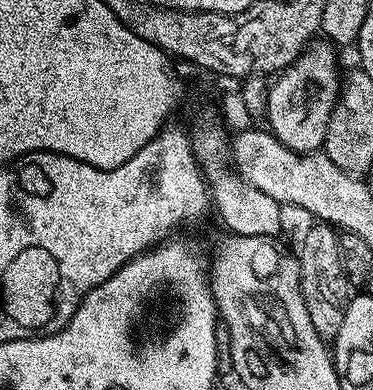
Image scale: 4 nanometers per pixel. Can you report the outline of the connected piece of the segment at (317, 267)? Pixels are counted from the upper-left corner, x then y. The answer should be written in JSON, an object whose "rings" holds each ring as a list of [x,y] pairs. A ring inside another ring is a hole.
{"rings":[[[314,222],[307,238],[303,238],[299,245],[296,258],[301,267],[301,289],[303,302],[307,302],[307,315],[311,317],[311,323],[321,339],[332,342],[339,334],[339,326],[343,326],[343,314],[347,314],[351,299],[351,285],[343,270],[343,258],[339,250],[338,229],[324,222]]]}

